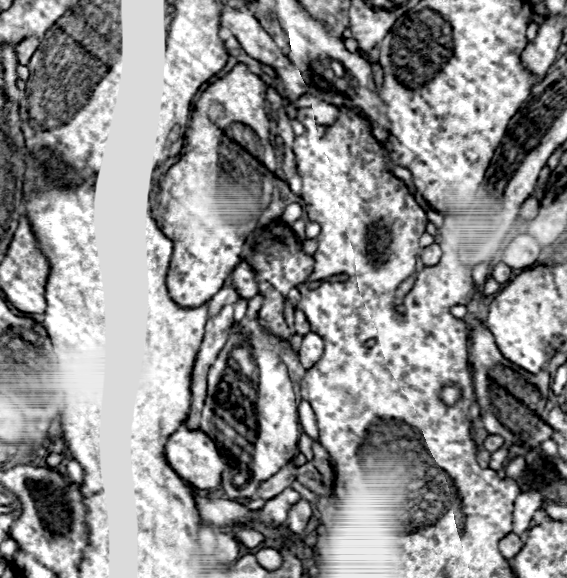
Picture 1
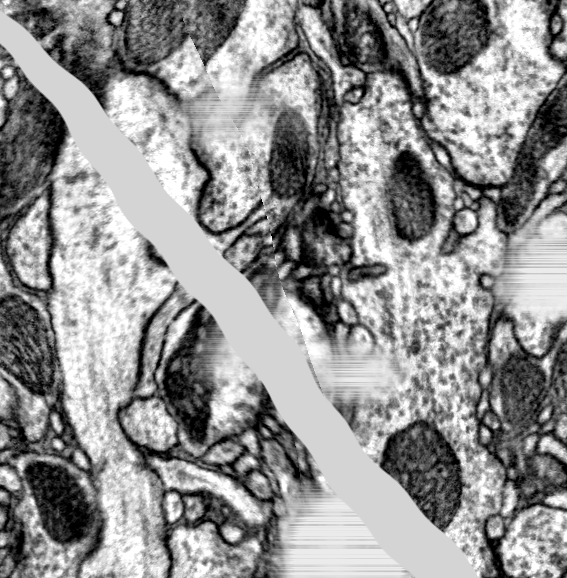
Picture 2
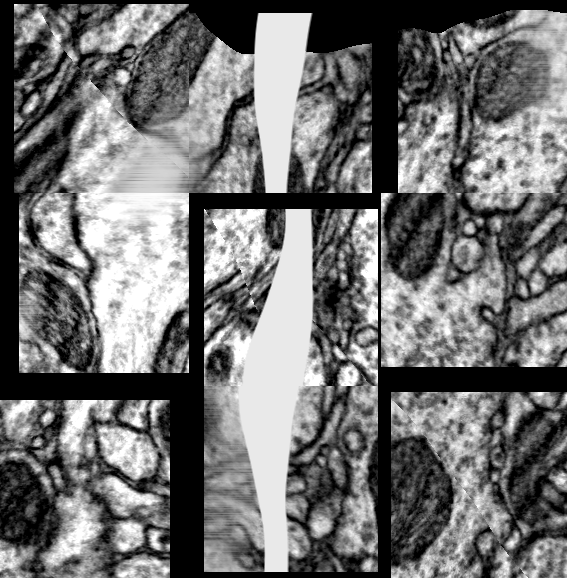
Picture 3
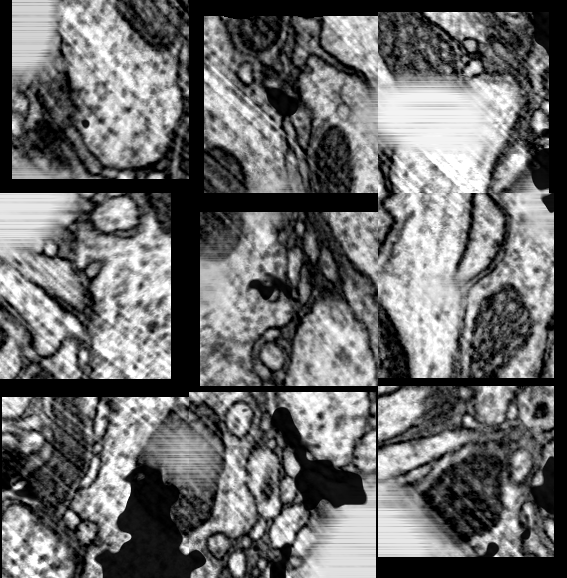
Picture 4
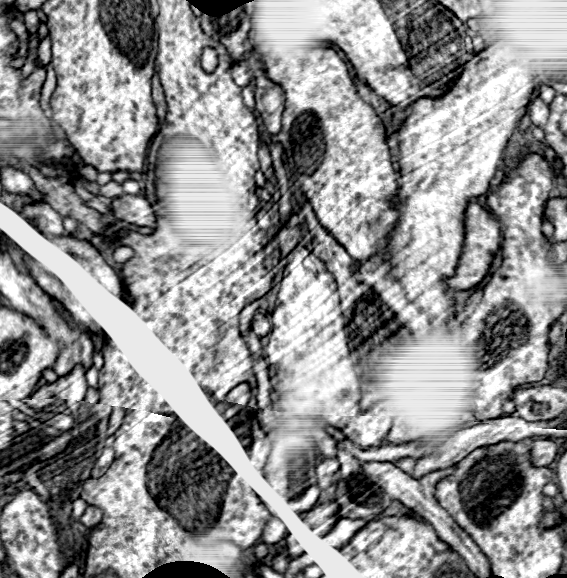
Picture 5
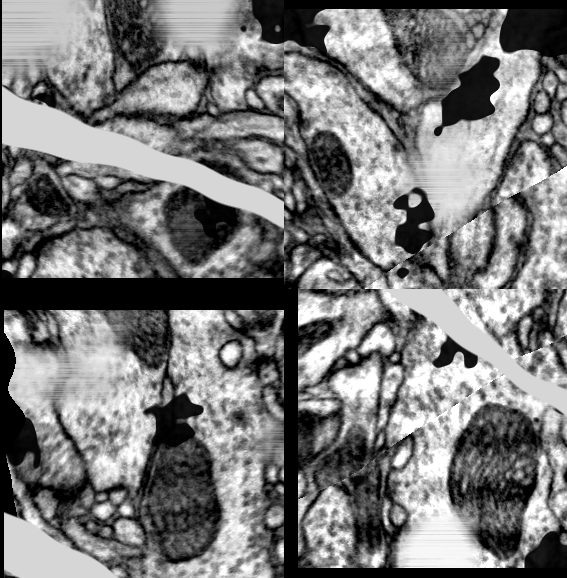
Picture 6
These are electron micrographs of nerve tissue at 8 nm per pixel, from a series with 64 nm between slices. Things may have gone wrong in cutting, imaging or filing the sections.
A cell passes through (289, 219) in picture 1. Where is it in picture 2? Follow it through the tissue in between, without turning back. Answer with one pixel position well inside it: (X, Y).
(326, 198)

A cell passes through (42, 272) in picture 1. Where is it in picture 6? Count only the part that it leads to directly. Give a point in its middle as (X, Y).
(510, 221)

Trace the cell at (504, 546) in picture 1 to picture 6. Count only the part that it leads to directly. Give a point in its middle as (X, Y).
(398, 516)

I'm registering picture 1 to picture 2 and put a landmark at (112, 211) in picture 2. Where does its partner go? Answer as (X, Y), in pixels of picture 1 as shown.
(82, 247)

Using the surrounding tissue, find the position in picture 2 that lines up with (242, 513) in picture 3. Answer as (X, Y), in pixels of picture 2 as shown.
(228, 490)

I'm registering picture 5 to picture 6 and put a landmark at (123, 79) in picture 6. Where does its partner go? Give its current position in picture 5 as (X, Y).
(370, 406)

